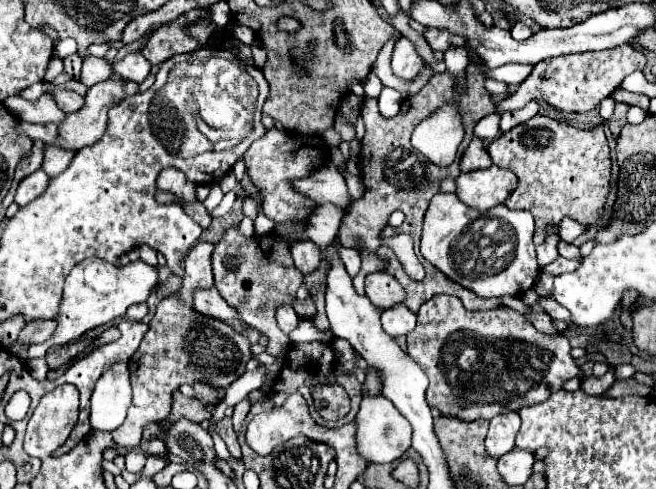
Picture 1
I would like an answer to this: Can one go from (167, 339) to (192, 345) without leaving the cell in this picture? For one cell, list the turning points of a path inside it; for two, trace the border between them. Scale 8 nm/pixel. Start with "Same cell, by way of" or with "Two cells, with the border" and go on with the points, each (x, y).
Same cell, by way of (180, 344)

